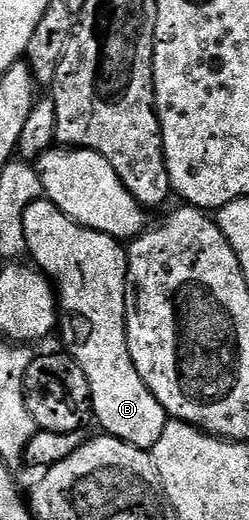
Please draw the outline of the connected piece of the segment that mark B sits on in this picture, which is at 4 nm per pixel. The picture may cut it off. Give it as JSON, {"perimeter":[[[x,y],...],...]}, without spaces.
{"perimeter":[[[41,197],[38,201],[34,201],[30,205],[30,209],[26,209],[26,217],[22,217],[22,229],[26,233],[26,245],[28,246],[26,255],[39,270],[48,276],[49,280],[58,288],[58,336],[64,342],[63,350],[76,360],[76,364],[82,369],[82,373],[86,373],[86,381],[92,390],[92,415],[101,423],[103,430],[109,435],[116,436],[117,439],[126,441],[135,447],[150,449],[158,441],[158,437],[162,437],[162,429],[168,424],[169,416],[162,409],[162,405],[158,405],[158,401],[154,397],[154,393],[150,393],[150,389],[146,389],[146,385],[142,381],[142,377],[138,377],[138,369],[134,369],[134,361],[130,357],[130,349],[128,348],[128,314],[126,313],[126,285],[128,284],[128,253],[125,244],[113,236],[106,233],[98,233],[89,227],[78,225],[66,213],[62,213],[62,209],[58,209],[58,205],[54,205],[46,197]]]}

